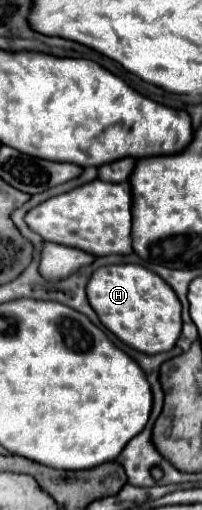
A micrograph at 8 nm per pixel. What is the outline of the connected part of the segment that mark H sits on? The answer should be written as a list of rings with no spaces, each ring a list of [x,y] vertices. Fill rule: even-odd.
[[[105,265],[93,271],[87,299],[99,321],[127,347],[145,355],[171,351],[181,333],[181,303],[175,291],[153,271],[141,265]]]

